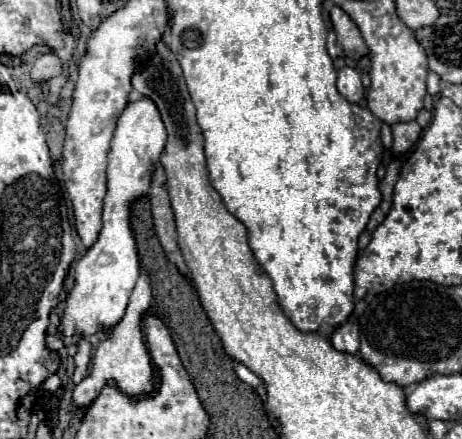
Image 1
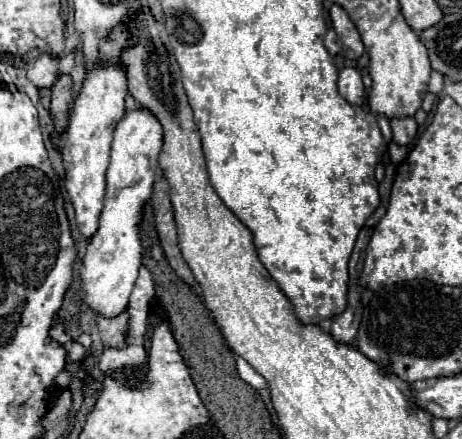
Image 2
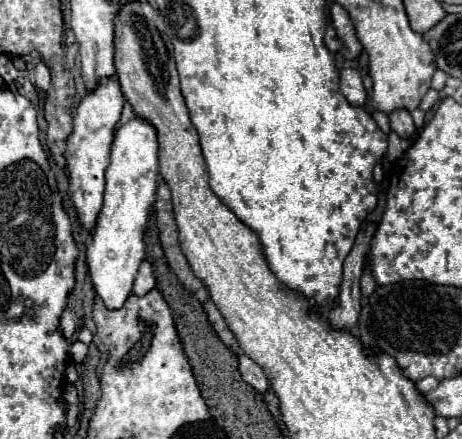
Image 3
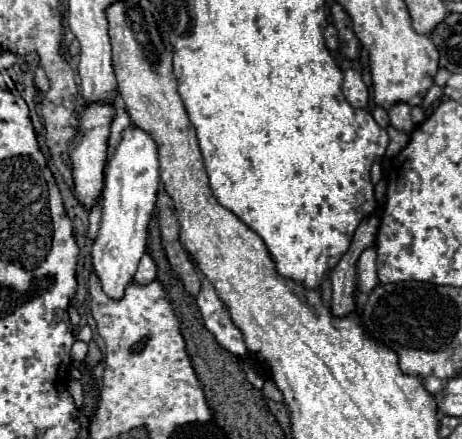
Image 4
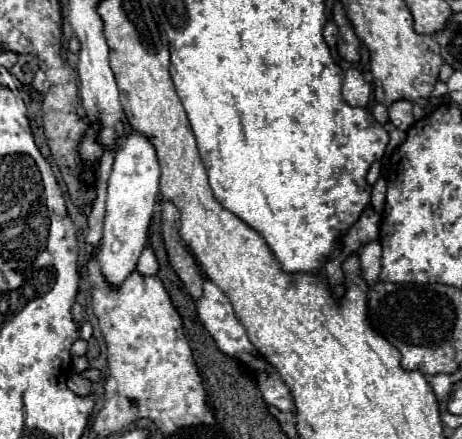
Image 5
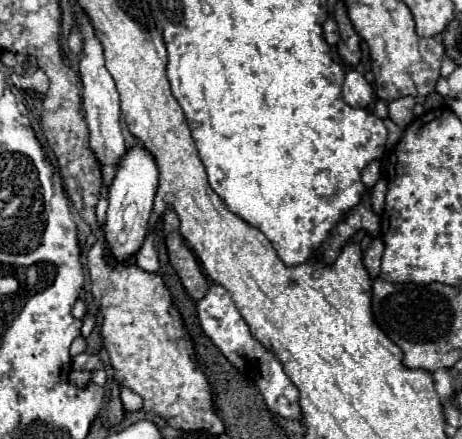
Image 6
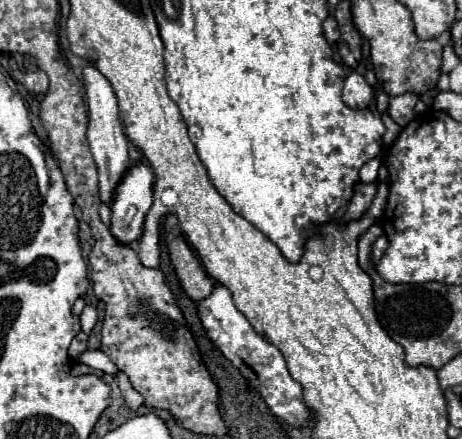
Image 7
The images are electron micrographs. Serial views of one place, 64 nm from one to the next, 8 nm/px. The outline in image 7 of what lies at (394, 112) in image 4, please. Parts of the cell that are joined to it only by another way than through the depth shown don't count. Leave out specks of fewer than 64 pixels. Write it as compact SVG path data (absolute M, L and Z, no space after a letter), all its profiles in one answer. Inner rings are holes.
M406 92L406 94L400 94L400 96L394 96L390 100L390 108L388 108L388 114L392 116L392 120L396 124L400 124L402 128L414 118L414 106L418 102L418 96L412 94L412 92Z

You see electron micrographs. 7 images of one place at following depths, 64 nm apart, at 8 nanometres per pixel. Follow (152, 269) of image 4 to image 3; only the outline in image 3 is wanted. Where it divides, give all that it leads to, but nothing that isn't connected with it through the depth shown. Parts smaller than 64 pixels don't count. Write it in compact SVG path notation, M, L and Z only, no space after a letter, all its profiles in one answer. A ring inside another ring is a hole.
M144 260L142 264L140 264L140 270L138 270L138 274L136 276L136 282L134 282L134 294L146 294L148 290L152 290L154 288L154 272L152 272L152 266L150 266L150 262L148 260Z

